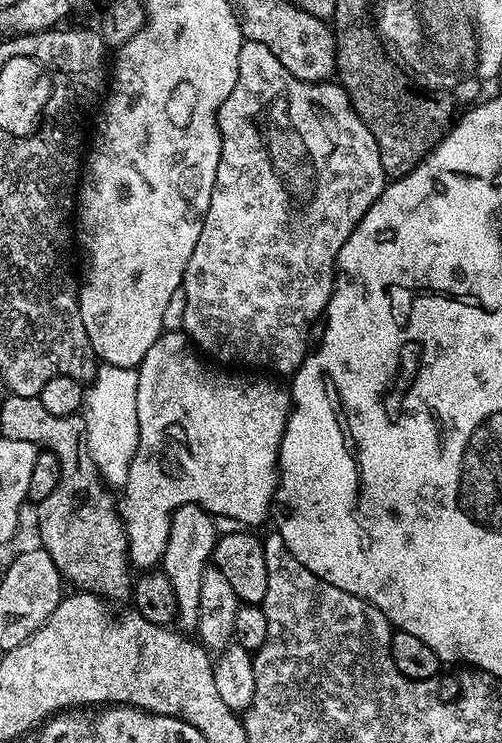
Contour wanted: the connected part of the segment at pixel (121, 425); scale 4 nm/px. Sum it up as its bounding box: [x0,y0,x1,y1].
[82,363,138,490]

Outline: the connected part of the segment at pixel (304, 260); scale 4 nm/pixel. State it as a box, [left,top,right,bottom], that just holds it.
[183,40,386,374]

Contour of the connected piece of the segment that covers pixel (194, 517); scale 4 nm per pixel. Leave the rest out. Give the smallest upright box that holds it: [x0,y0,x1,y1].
[162,503,218,629]

